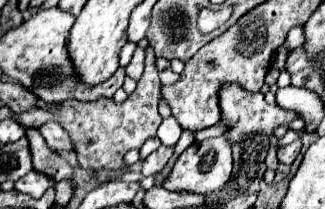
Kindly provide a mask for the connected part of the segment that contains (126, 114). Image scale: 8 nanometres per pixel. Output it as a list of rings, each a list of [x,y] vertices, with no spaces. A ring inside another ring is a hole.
[[[145,48],[145,70],[137,82],[133,94],[127,96],[125,102],[111,102],[111,100],[97,100],[97,102],[81,102],[81,100],[63,100],[57,110],[43,110],[31,108],[29,112],[19,114],[19,122],[27,128],[39,128],[39,124],[47,120],[59,122],[71,136],[73,148],[81,168],[89,170],[123,170],[125,162],[123,156],[131,148],[141,148],[141,144],[155,136],[161,116],[157,112],[161,100],[161,82],[155,68],[155,54],[153,48]]]

